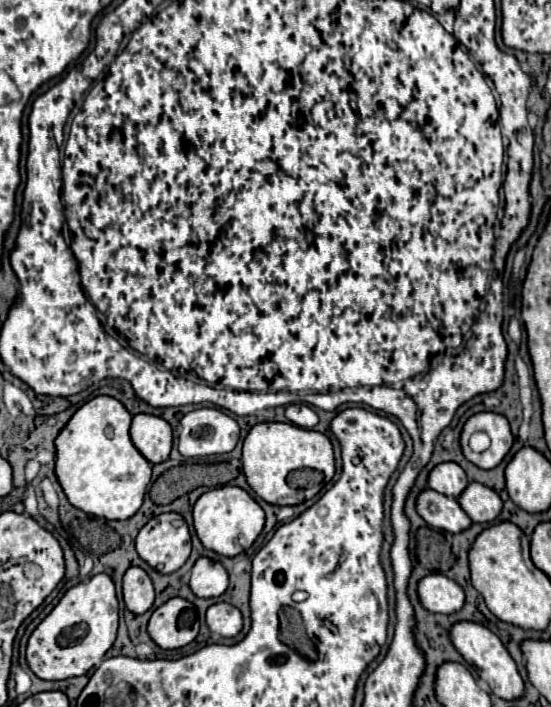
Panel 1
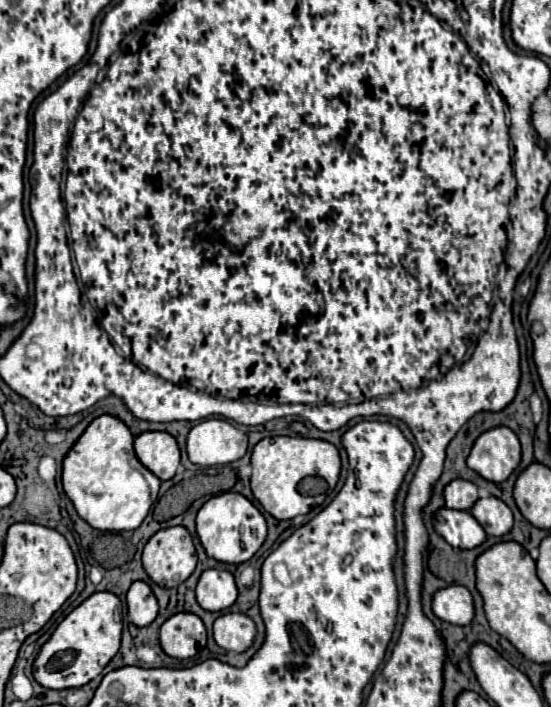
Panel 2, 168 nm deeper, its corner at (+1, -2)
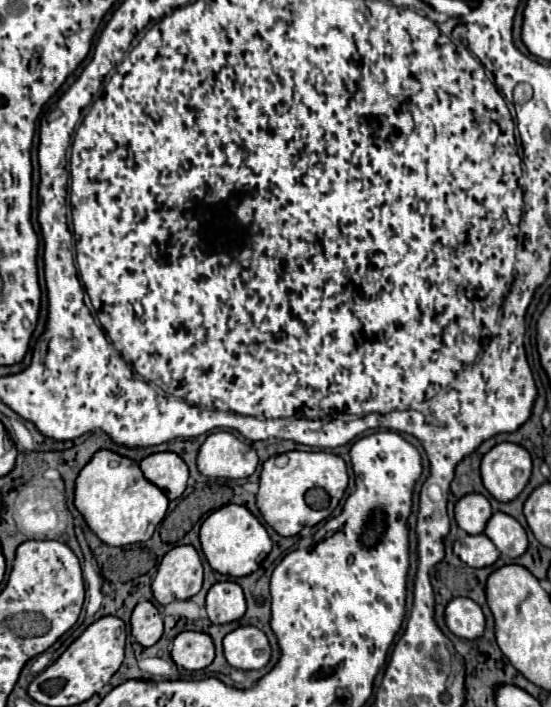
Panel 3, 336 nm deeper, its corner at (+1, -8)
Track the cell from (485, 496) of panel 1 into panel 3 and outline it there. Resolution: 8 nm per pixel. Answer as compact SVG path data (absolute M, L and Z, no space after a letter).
M495 512L485 524L485 536L495 544L495 548L509 558L517 558L527 548L527 534L523 526L509 514Z

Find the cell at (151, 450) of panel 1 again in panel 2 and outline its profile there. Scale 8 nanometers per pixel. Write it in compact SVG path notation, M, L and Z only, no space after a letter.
M145 432L135 438L137 458L159 480L171 480L181 462L181 452L175 438L167 432Z

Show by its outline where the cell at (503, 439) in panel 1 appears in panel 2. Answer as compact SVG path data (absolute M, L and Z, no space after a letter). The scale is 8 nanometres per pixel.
M505 426L483 432L467 458L467 466L471 470L475 470L481 478L495 484L505 482L519 466L519 462L521 462L519 438L515 436L513 430Z

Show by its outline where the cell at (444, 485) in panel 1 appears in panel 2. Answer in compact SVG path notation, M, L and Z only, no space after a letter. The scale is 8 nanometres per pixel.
M457 478L445 488L445 506L451 508L451 510L469 512L475 506L477 500L479 500L477 486L469 480Z

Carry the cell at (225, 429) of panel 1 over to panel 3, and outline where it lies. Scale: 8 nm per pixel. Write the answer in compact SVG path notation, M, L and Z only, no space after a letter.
M225 430L209 434L197 454L197 468L209 478L247 478L257 462L253 446Z

